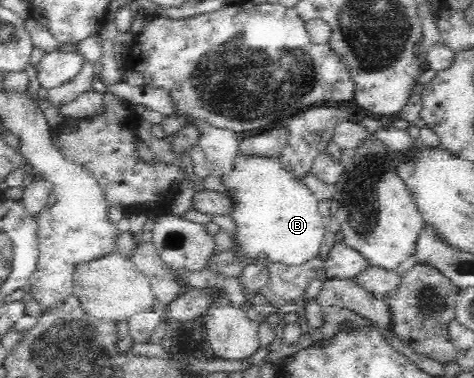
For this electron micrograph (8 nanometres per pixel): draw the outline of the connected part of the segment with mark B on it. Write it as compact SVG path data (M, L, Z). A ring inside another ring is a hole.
M251 158L236 165L231 178L227 178L227 187L235 192L229 194L237 201L237 212L232 216L238 228L238 235L234 237L242 250L236 251L240 257L251 257L253 262L284 262L285 264L303 264L305 260L315 257L319 253L325 233L328 231L327 218L319 214L319 202L311 192L309 186L295 181L289 172L280 168L277 159Z

